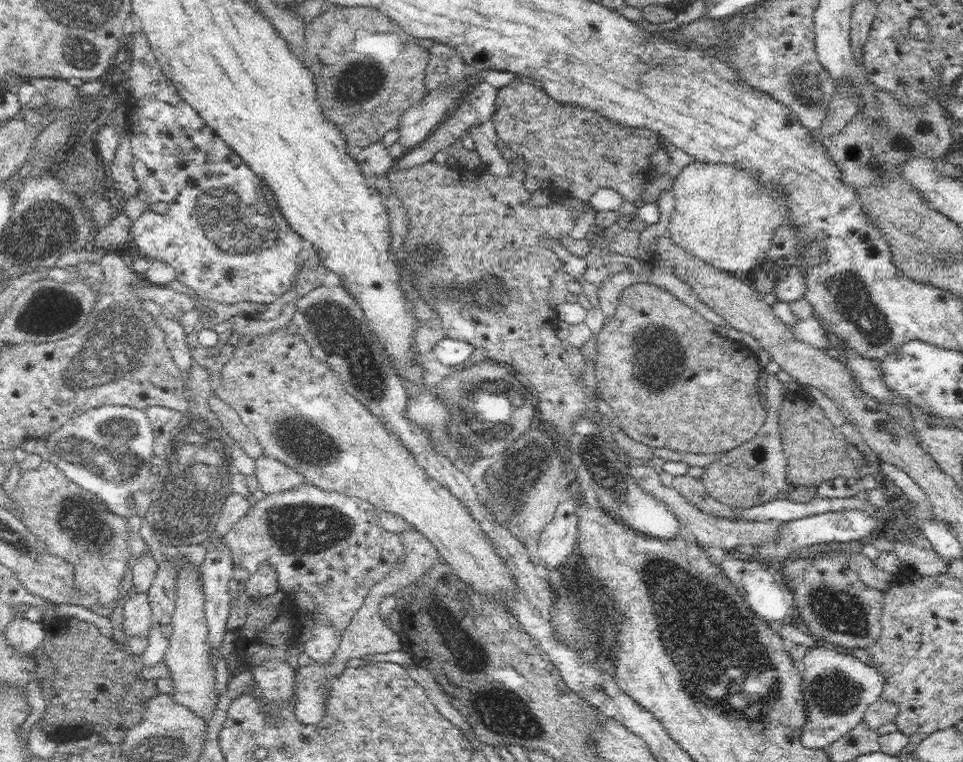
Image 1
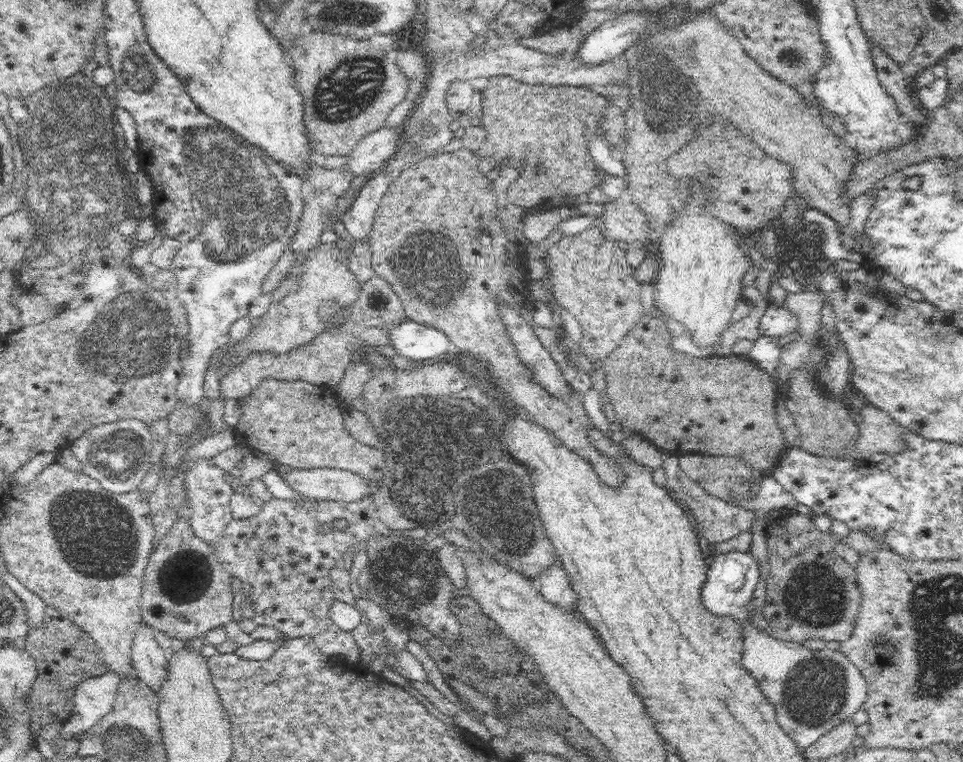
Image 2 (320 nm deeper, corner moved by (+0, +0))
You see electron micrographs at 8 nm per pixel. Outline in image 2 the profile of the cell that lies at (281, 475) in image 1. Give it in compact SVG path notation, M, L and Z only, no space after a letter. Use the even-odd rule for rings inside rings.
M292 468L284 477L302 497L312 500L356 501L372 495L379 487L350 470L338 468Z

